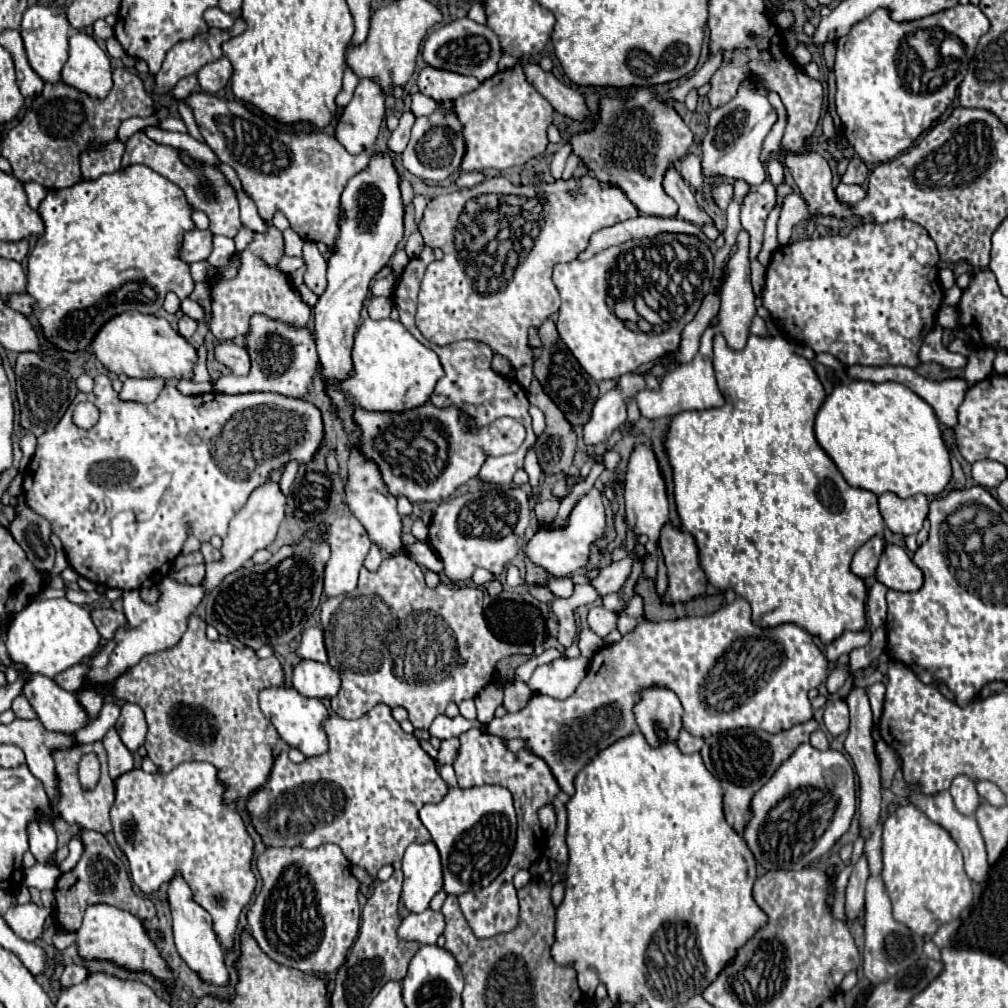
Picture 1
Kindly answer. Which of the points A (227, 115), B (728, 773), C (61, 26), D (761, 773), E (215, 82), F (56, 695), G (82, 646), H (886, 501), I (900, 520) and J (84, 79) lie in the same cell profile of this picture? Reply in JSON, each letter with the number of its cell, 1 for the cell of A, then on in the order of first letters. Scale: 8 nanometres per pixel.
{"A":1,"B":2,"C":3,"D":2,"E":4,"F":5,"G":6,"H":7,"I":7,"J":8}

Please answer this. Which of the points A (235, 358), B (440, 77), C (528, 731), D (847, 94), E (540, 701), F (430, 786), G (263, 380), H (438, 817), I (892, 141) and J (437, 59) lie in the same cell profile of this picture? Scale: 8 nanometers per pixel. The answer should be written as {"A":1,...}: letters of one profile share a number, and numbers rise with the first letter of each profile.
{"A":1,"B":2,"C":3,"D":4,"E":3,"F":5,"G":6,"H":7,"I":4,"J":8}

